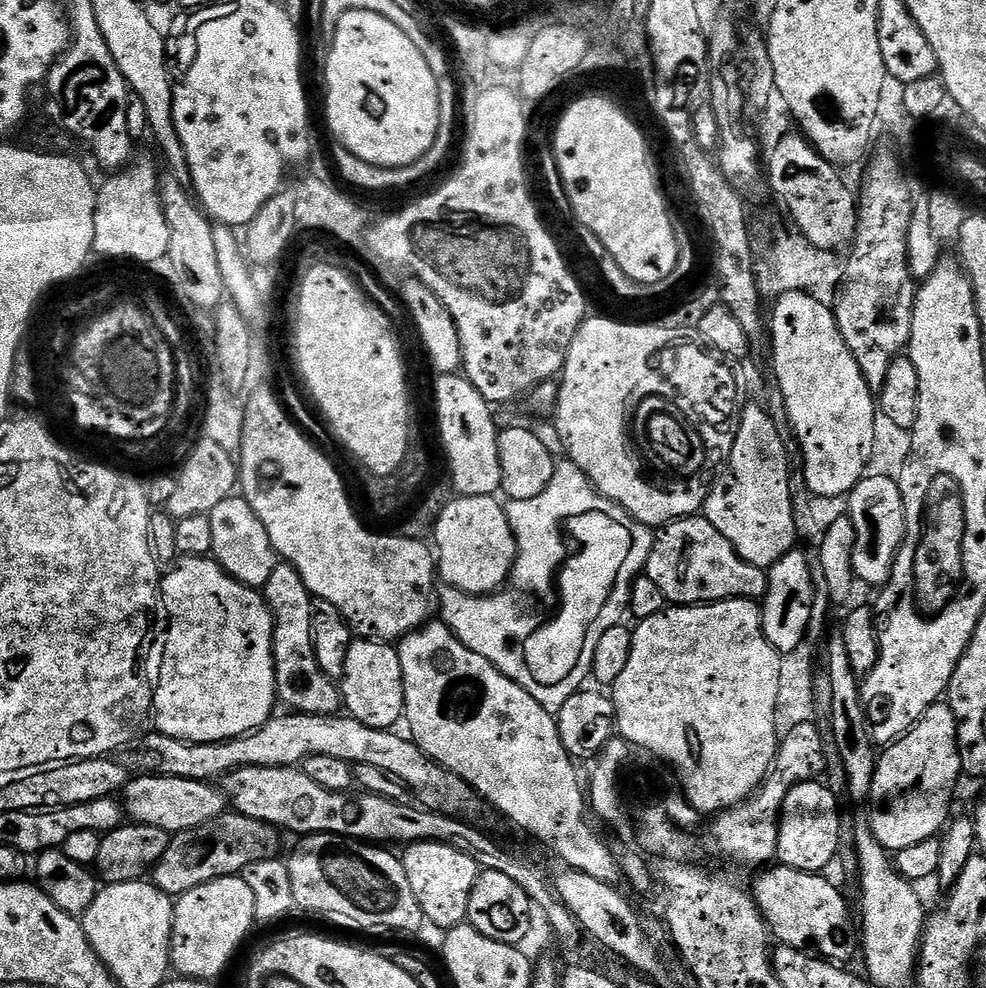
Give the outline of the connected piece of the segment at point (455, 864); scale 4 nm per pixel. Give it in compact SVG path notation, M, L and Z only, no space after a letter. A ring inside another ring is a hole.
M418 840L403 849L402 859L406 878L410 878L410 890L414 890L414 898L418 898L418 906L422 906L422 914L429 925L447 930L456 928L468 919L470 894L476 885L478 869L474 858L466 858L462 850L454 850L454 846L439 844L433 840Z

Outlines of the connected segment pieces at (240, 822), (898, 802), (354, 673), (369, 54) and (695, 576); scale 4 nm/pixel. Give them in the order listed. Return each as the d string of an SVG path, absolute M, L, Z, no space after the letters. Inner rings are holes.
M225 814L203 828L175 833L169 839L166 854L156 863L151 873L151 883L170 897L194 890L217 876L234 876L243 873L248 864L275 860L280 853L281 829L266 822L246 818L239 814ZM232 815L232 816L231 816Z
M937 702L930 706L930 710L926 710L924 717L905 736L887 745L879 753L870 797L872 809L866 813L874 838L878 838L880 845L889 854L906 850L906 846L918 846L918 842L933 839L949 823L948 807L952 804L952 791L956 788L956 779L959 776L962 776L962 769L960 747L956 741L956 719L947 703Z
M353 639L350 650L346 656L346 670L344 677L338 682L340 699L347 715L353 716L362 726L371 728L386 728L389 730L397 727L396 723L404 720L404 679L402 678L402 662L400 653L391 643L379 640Z
M350 10L338 18L338 26L335 32L331 33L332 49L328 52L328 61L324 64L324 84L328 87L328 128L336 135L335 139L349 148L358 158L362 158L366 163L373 164L379 168L405 168L418 158L422 158L434 146L436 135L440 129L440 95L438 94L438 82L434 78L434 70L426 66L426 58L394 22L382 18L382 14L370 14L370 10Z
M703 514L665 524L655 533L646 574L662 586L665 601L676 606L713 604L719 600L759 601L768 593L768 573L746 562Z

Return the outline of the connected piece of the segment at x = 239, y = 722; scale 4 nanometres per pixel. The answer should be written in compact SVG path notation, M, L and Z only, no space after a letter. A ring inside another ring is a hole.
M185 556L177 559L167 569L166 575L163 577L160 595L162 604L172 616L172 623L169 632L171 639L168 643L167 664L164 664L163 684L160 684L160 692L157 697L159 719L154 723L155 731L161 736L169 736L175 740L185 740L188 744L213 744L214 742L246 736L271 720L274 715L272 707L277 707L278 704L276 663L272 657L272 611L268 609L263 595L255 588L248 588L245 584L240 584L230 574L223 572L215 560L207 556Z

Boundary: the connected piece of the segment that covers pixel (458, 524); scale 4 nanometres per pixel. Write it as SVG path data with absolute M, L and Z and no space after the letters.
M460 496L440 509L434 529L434 552L438 557L438 576L449 588L471 596L499 592L508 582L516 561L516 539L508 513L496 496Z

